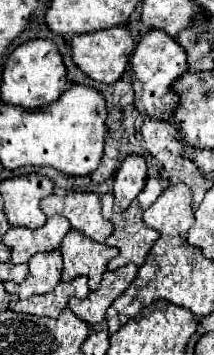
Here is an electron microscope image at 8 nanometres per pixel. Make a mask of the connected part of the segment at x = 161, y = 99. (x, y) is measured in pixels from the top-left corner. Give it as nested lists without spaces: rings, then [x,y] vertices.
[[[149,30],[145,32],[137,48],[131,54],[131,82],[133,82],[133,92],[135,92],[135,108],[151,118],[157,120],[169,120],[173,116],[173,110],[177,106],[177,94],[171,90],[175,78],[179,78],[183,72],[187,72],[187,56],[177,44],[175,38],[165,36],[163,30]]]

